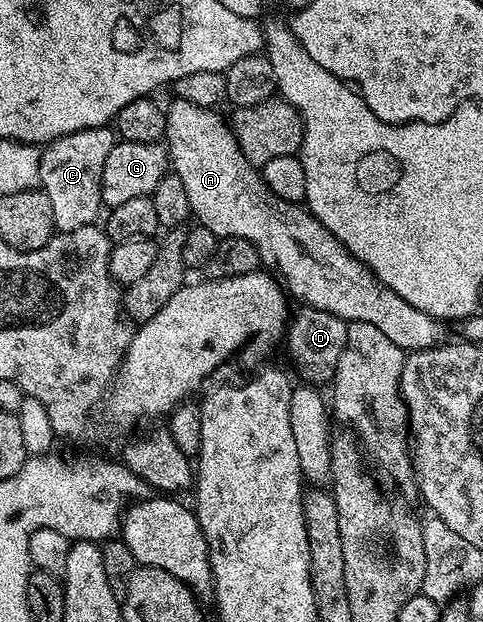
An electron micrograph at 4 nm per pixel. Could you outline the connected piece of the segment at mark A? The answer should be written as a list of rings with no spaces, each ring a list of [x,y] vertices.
[[[182,98],[168,103],[165,111],[165,138],[171,170],[179,176],[179,180],[183,180],[187,200],[191,200],[192,217],[200,225],[209,228],[218,240],[238,238],[255,244],[261,257],[261,266],[272,271],[294,299],[302,298],[300,301],[304,305],[331,312],[344,322],[375,324],[375,328],[379,328],[379,332],[383,332],[391,344],[406,352],[438,345],[442,341],[442,323],[427,312],[419,312],[419,308],[411,308],[411,304],[407,304],[399,292],[391,292],[391,288],[384,286],[375,272],[367,268],[367,264],[359,261],[334,234],[327,232],[325,225],[310,214],[304,205],[279,200],[279,196],[275,196],[275,192],[271,192],[271,188],[267,188],[261,179],[260,169],[252,166],[247,156],[243,156],[230,123],[226,119],[224,122],[217,113],[216,109],[196,106]]]

